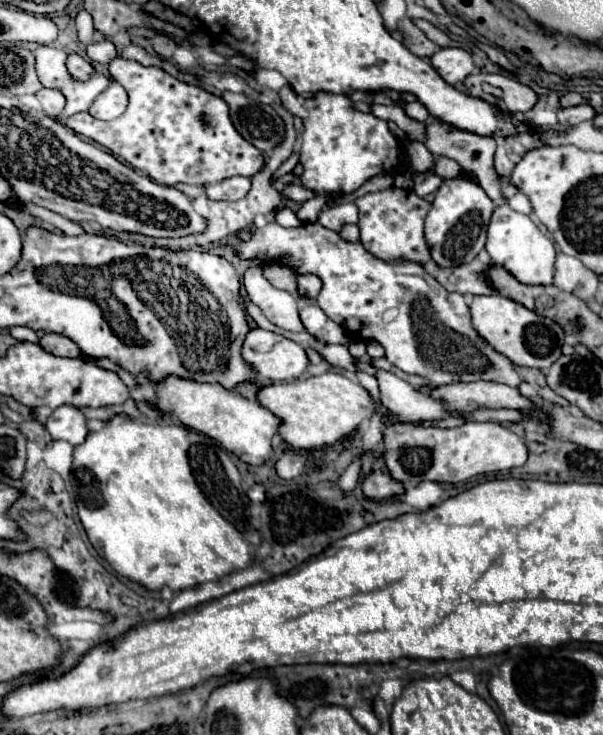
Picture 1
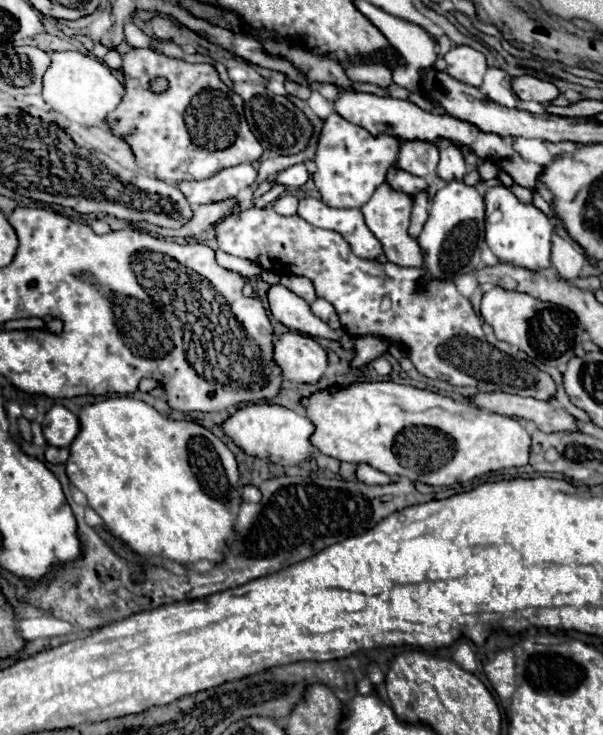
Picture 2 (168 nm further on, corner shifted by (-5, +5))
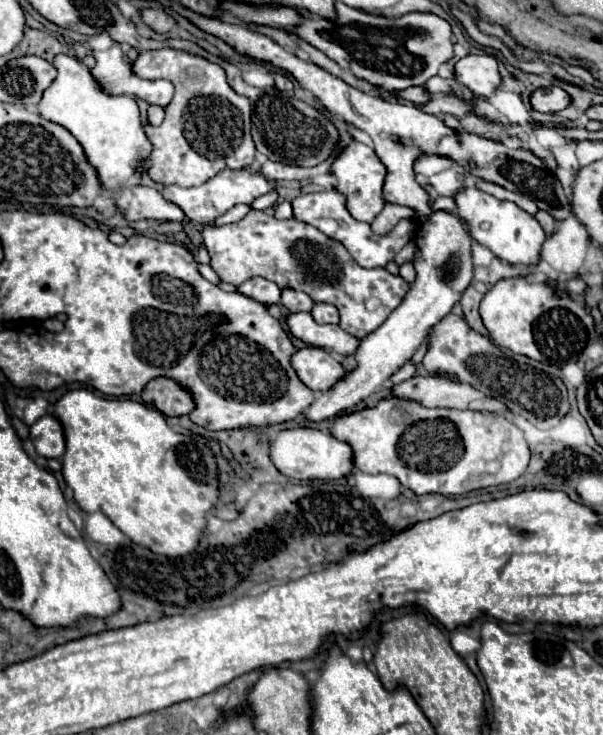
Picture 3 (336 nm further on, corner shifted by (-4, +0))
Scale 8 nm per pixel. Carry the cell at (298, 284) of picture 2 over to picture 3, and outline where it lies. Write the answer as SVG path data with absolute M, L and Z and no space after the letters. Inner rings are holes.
M285 288L281 294L281 304L291 312L309 312L313 308L313 300L305 292L295 292L291 288Z

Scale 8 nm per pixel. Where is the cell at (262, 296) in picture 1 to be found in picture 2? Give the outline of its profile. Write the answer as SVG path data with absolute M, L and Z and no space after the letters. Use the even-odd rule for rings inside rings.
M272 285L268 289L268 303L274 319L278 319L282 325L286 325L290 331L298 331L302 335L312 337L324 337L336 341L344 331L332 331L322 319L312 315L310 305L300 299L296 293L292 293L284 285Z

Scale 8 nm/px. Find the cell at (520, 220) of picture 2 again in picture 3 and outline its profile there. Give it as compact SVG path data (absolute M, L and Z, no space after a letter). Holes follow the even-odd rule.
M471 186L457 190L453 194L453 200L457 204L457 216L465 218L467 232L483 246L487 246L497 258L509 262L509 264L537 264L539 252L545 242L545 232L541 224L521 210L517 204L509 200L497 200L495 196Z

